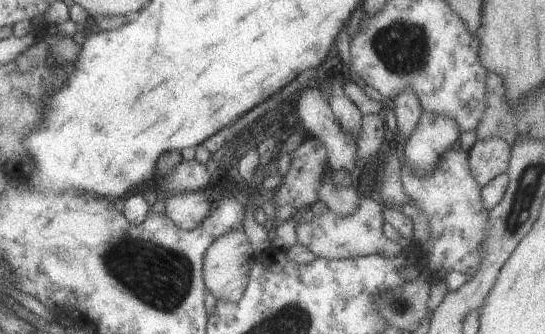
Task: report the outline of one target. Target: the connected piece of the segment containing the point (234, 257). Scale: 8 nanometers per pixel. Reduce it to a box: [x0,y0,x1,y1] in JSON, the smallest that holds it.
[205,231,257,303]

